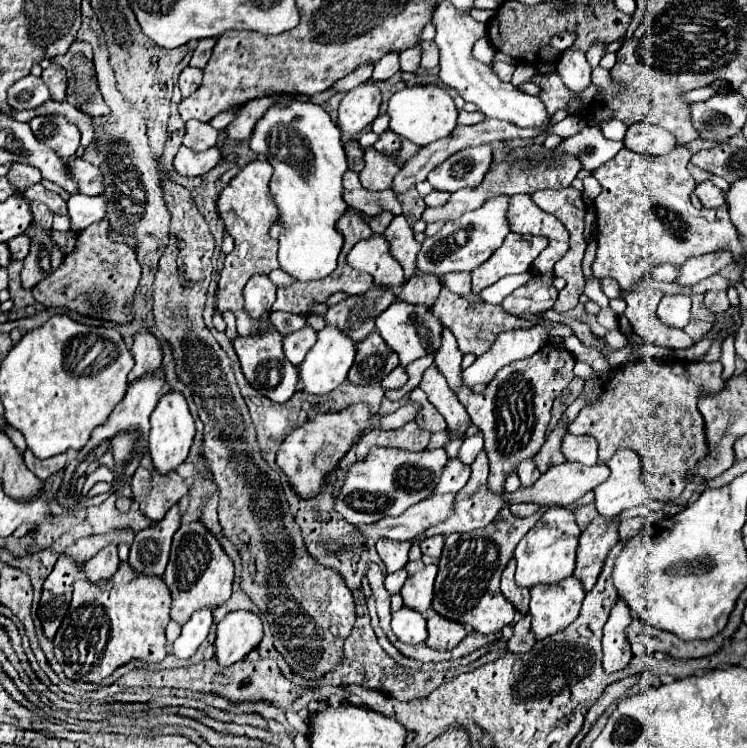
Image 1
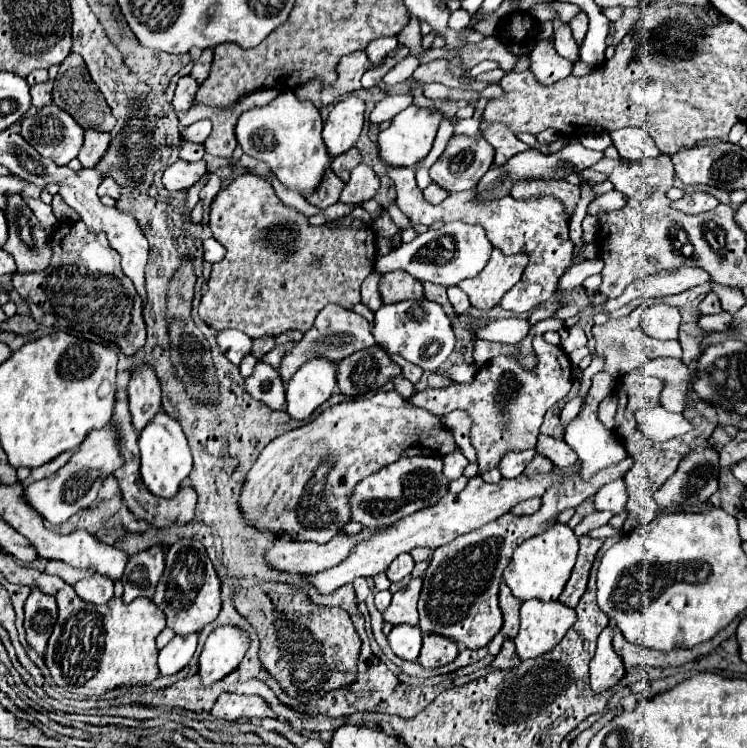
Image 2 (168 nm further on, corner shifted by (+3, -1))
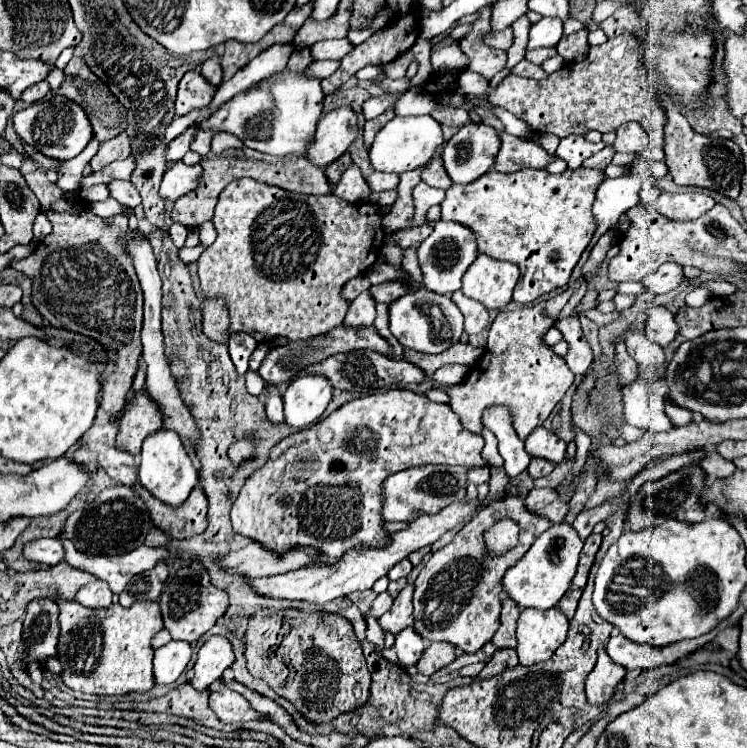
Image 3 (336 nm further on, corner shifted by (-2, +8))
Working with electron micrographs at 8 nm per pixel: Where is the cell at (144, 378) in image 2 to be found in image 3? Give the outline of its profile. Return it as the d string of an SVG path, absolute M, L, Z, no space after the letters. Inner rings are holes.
M145 390L133 392L127 408L121 416L119 434L117 434L117 448L123 448L129 454L139 454L143 438L149 432L155 432L163 426L163 414L157 404L145 394Z

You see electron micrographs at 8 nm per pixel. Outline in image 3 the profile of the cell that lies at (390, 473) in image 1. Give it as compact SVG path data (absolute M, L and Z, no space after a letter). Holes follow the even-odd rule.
M425 464L417 468L407 468L391 474L383 480L383 520L389 522L409 522L411 516L419 510L435 514L441 508L457 502L465 496L467 486L467 468L461 466L441 466L441 464Z

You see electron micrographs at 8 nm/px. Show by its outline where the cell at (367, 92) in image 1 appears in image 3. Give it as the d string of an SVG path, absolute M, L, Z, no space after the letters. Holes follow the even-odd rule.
M339 106L319 120L307 158L313 160L313 164L317 166L327 166L347 152L357 134L357 112L351 106Z

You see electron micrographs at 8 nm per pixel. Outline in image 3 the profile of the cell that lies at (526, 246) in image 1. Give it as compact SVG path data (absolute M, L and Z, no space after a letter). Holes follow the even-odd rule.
M479 254L477 260L469 266L469 270L463 276L463 294L481 302L485 308L495 308L495 310L503 310L509 302L511 302L511 294L513 288L519 280L519 266L507 260L495 260L487 254Z

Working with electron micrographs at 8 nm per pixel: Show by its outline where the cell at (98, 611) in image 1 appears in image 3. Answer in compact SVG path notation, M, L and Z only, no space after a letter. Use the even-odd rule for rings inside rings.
M57 596L59 604L59 624L61 624L61 636L57 642L57 658L63 666L61 680L67 688L79 690L85 694L129 694L129 692L145 692L149 690L153 680L153 636L163 630L163 618L157 602L145 600L137 602L129 608L123 608L119 602L111 604L109 608L85 608L75 600L67 600L63 596Z

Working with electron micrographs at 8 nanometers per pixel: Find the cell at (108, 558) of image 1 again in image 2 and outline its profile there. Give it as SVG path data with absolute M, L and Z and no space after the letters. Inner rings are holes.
M94 573L94 575L88 575L82 581L78 581L74 585L74 591L80 599L84 599L88 603L102 605L102 603L108 603L112 599L114 585L106 577L100 577L100 575Z

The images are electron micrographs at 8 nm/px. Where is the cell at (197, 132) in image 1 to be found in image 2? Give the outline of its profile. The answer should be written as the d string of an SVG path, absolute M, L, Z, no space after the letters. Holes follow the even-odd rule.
M182 143L180 145L180 159L198 161L202 157L204 157L204 147L202 145L192 145L192 143Z

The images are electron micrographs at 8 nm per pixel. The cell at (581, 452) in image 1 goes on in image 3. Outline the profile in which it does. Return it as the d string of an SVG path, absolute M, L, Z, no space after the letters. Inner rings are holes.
M539 426L527 436L525 450L531 456L539 456L549 462L561 462L567 456L567 442L561 440L555 432Z

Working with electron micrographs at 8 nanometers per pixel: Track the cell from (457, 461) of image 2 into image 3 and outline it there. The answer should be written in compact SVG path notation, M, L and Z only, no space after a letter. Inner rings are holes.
M478 467L470 468L467 472L469 482L473 482L476 486L479 486L490 480L490 468L489 467Z

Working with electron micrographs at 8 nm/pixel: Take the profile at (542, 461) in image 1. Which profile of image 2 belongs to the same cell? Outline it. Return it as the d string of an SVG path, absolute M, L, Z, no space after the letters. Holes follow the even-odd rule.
M534 455L534 459L526 465L524 473L550 473L552 467L554 467L554 465L552 465L546 457L542 457L542 455Z

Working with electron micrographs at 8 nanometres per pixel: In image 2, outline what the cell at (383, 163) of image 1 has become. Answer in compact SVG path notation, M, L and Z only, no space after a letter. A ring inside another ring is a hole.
M360 163L358 167L352 169L350 181L344 185L344 191L340 193L340 201L342 203L360 203L362 199L368 201L376 195L378 187L380 187L378 175L368 165Z

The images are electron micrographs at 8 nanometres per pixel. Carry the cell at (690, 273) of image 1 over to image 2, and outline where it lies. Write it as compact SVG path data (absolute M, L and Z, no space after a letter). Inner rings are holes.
M682 267L682 269L672 269L672 271L660 271L644 279L636 279L630 283L624 293L616 299L608 299L606 311L616 311L622 305L638 299L638 297L666 297L666 295L676 295L682 291L688 291L696 285L706 283L710 277L698 267Z

